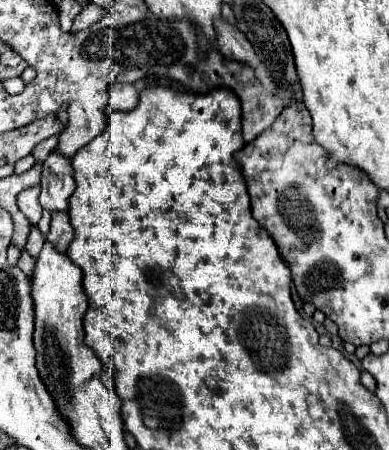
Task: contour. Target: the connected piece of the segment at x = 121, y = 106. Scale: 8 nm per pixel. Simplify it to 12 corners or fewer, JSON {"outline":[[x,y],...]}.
{"outline":[[113,83],[109,105],[117,111],[137,107],[133,85]]}

